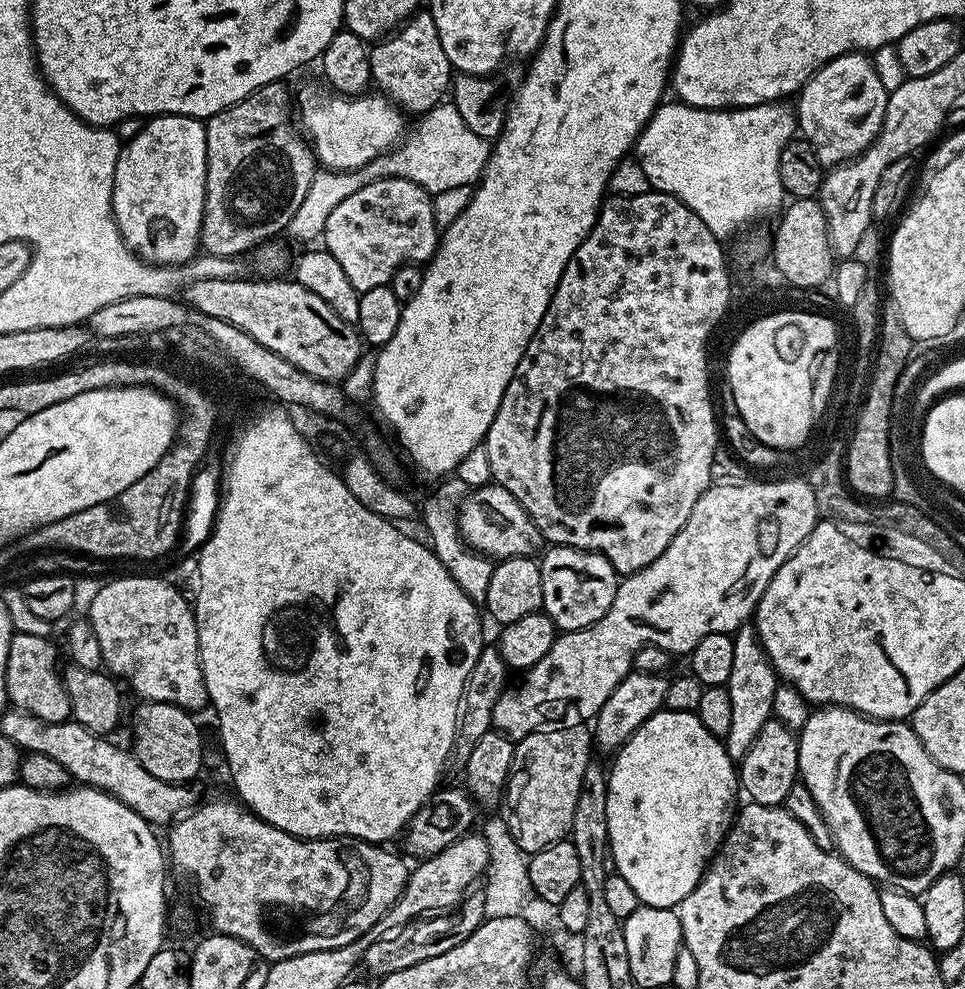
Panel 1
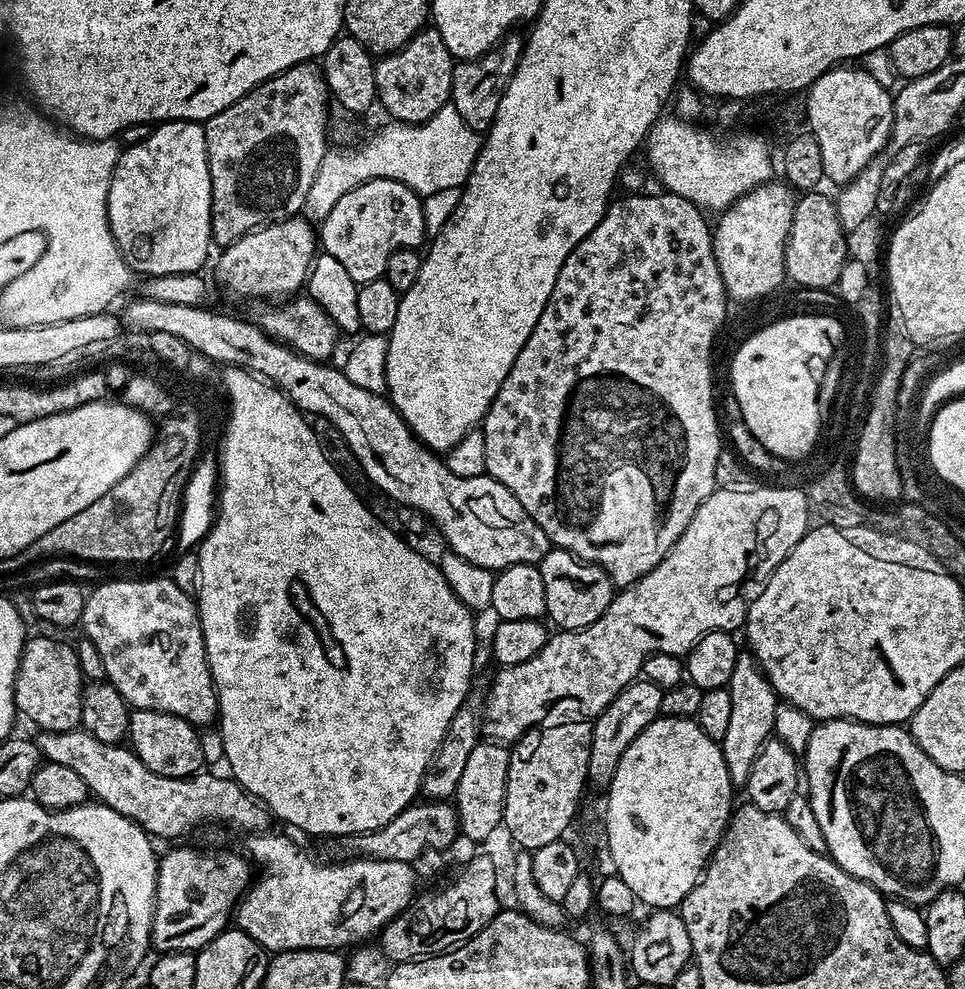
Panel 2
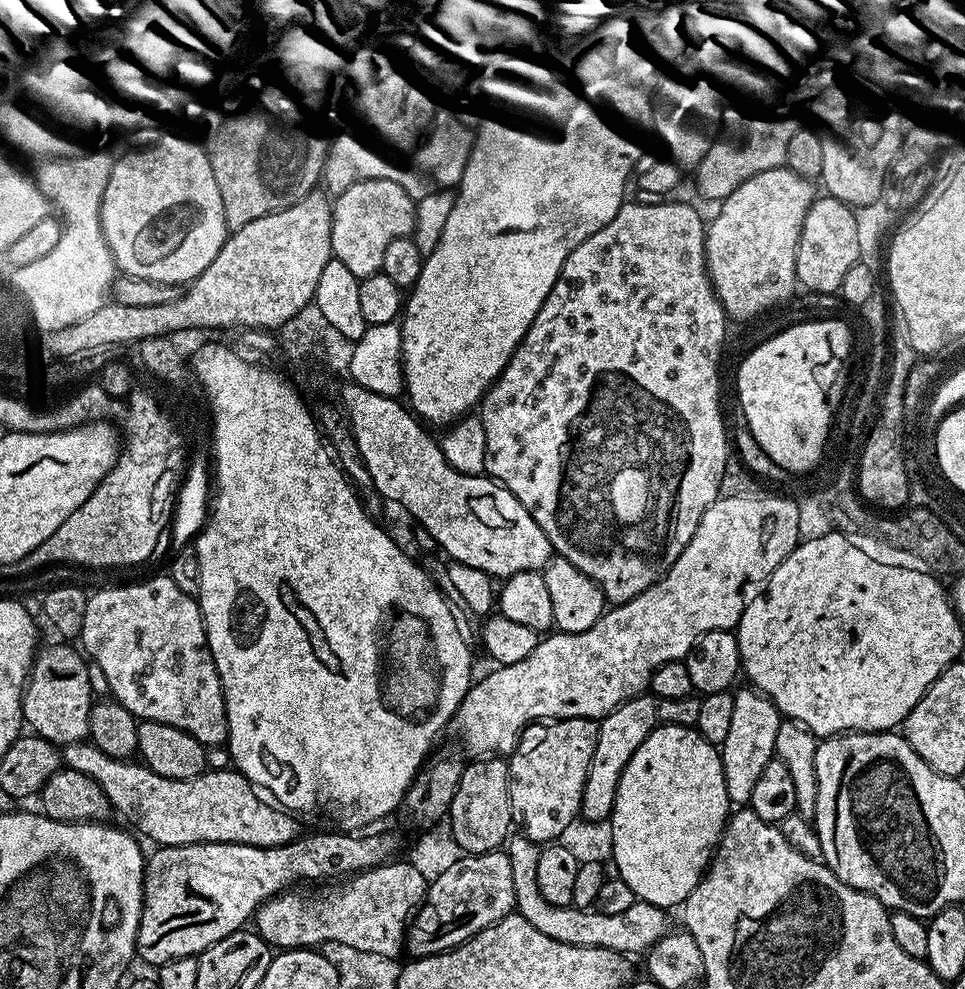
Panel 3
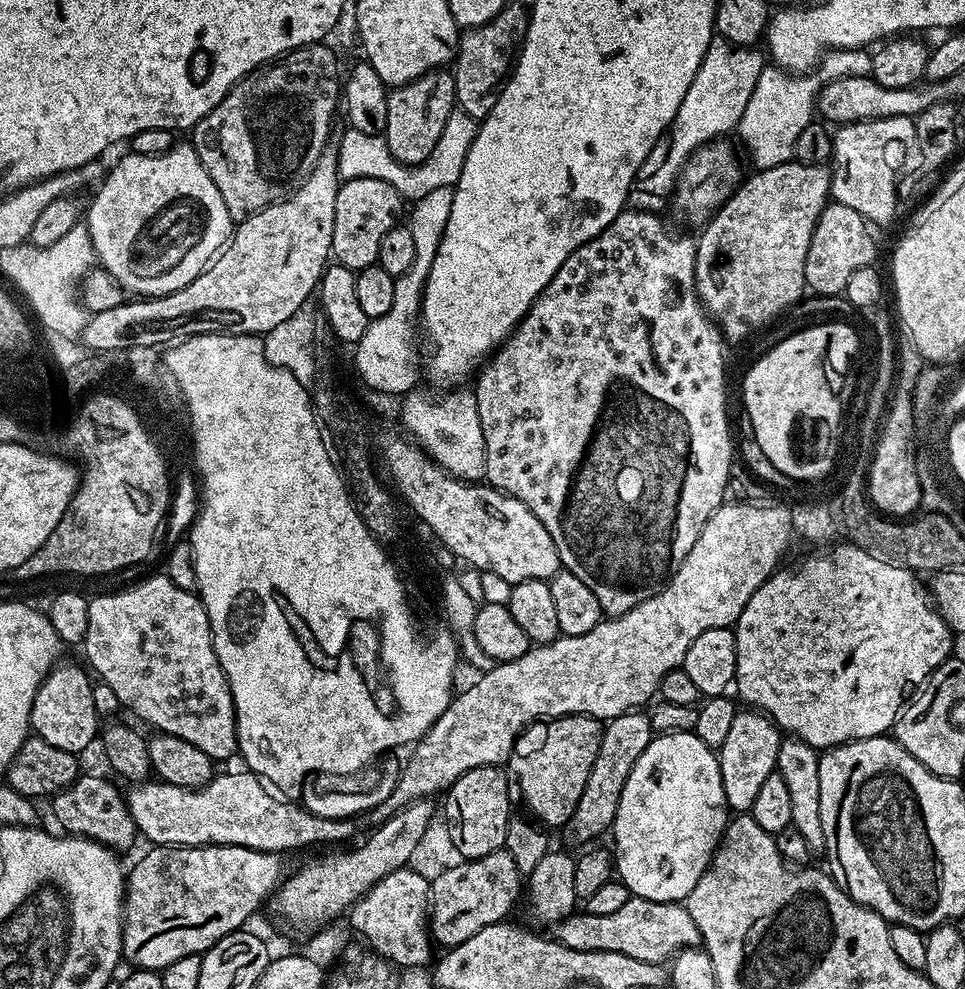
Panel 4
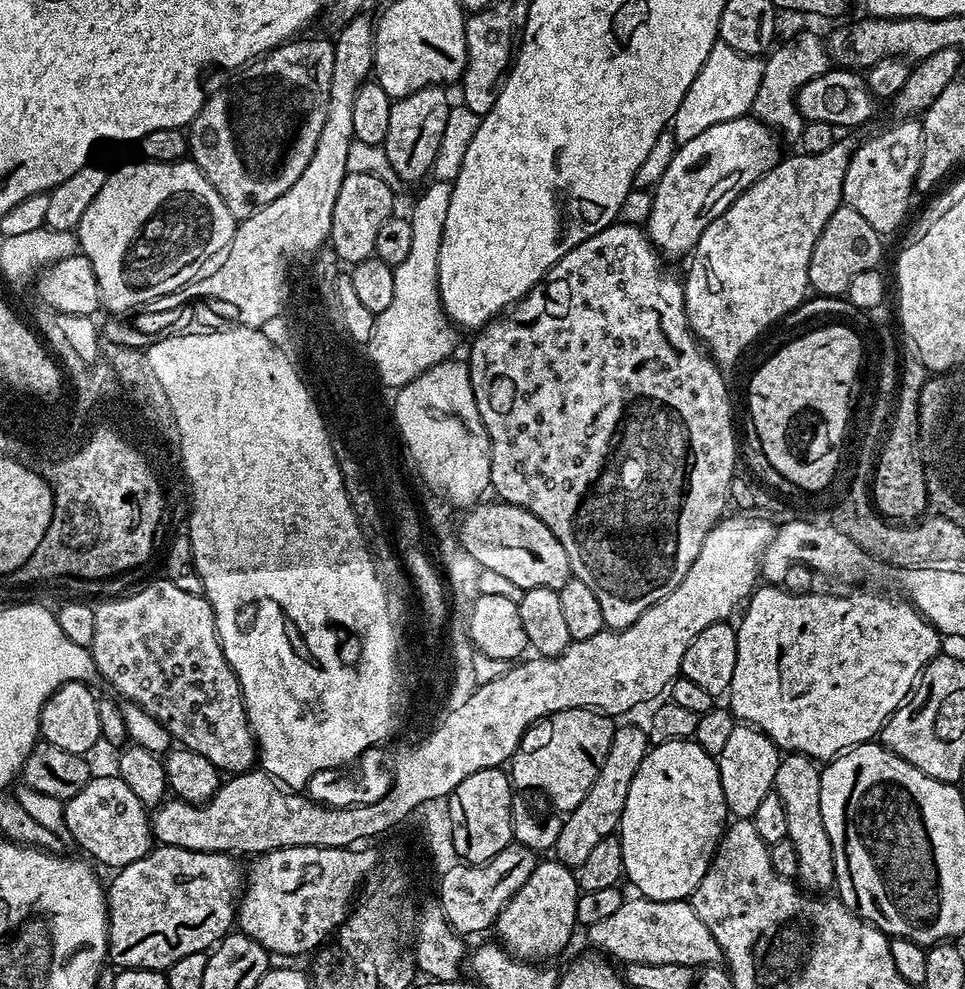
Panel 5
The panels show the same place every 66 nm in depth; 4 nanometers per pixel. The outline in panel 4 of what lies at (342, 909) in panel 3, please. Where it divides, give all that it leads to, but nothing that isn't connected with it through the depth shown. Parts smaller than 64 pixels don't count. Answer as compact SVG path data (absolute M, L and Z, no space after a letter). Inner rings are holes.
M410 867L399 868L386 878L382 878L361 900L352 905L347 913L346 919L351 924L351 931L361 936L369 944L371 951L375 955L385 959L389 964L397 969L403 970L404 967L418 968L426 963L431 963L432 948L434 949L431 933L429 932L431 911L431 881L418 872L414 872Z

